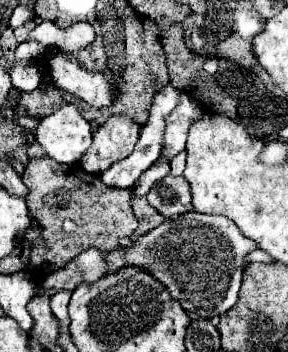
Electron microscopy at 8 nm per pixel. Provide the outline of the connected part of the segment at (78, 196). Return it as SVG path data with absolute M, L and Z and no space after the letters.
M49 156L31 158L21 178L31 190L27 196L29 216L43 226L43 238L49 242L43 266L33 272L37 282L91 246L103 252L121 248L139 224L131 212L131 190L107 188L97 174L87 174L77 164L65 166Z

